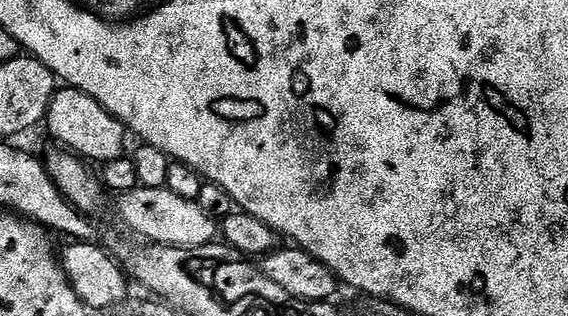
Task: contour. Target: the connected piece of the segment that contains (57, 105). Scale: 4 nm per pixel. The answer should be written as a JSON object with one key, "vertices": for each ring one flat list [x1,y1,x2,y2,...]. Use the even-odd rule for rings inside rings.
{"vertices":[[68,85,62,86,53,95,49,106,47,124,49,131,58,139,64,150,86,160,94,159,97,165,104,165,122,158,125,151,125,135,127,129,99,101,95,101,87,93,77,91]]}

